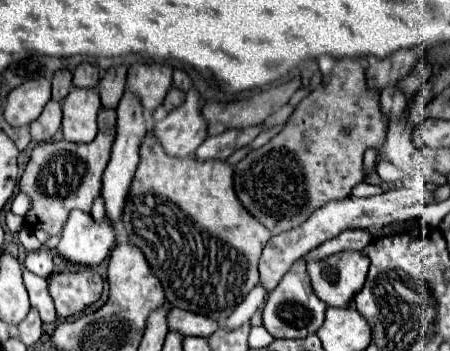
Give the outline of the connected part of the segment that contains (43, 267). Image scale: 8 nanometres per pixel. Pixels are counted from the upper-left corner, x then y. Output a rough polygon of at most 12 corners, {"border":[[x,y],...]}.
{"border":[[47,248],[29,252],[25,266],[33,274],[49,278],[53,256]]}

